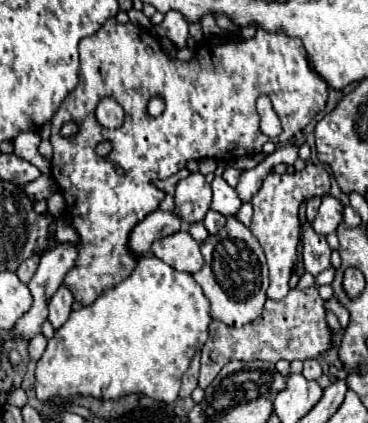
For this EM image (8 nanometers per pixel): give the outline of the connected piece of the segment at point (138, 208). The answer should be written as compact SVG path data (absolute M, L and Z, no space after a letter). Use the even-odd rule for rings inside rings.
M109 19L95 35L85 37L79 43L79 85L67 95L55 117L51 119L51 145L55 149L51 159L51 177L55 179L57 191L65 199L65 217L71 221L71 227L77 231L79 241L75 243L77 259L75 267L67 271L63 283L71 287L71 293L77 303L91 305L95 299L111 289L117 287L131 271L135 269L137 255L129 249L129 235L133 227L143 221L151 211L159 209L161 201L165 199L165 191L157 189L151 181L167 179L173 173L185 169L187 161L191 159L217 159L229 163L237 157L257 155L261 153L263 145L269 141L265 133L261 133L261 117L257 113L257 97L267 95L273 103L273 111L277 113L283 133L273 139L275 145L287 143L299 131L303 131L327 105L329 85L325 79L313 69L309 55L299 43L299 39L289 35L271 35L269 31L257 29L251 39L223 39L223 43L205 41L199 45L197 55L189 61L171 59L161 49L157 37L141 29L133 23L119 23L117 19ZM101 97L121 99L121 107L125 111L125 121L119 129L105 129L95 119L95 107ZM153 97L161 97L165 101L165 113L159 117L147 115L147 103ZM65 123L77 123L77 133L71 137L61 135L61 127ZM109 141L111 153L101 157L95 153L97 145ZM117 167L125 171L125 175L117 173Z

